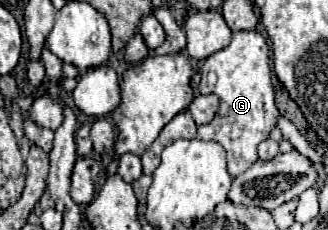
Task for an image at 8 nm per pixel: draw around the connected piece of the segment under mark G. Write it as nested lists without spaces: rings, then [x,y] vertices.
[[[235,31],[227,47],[201,63],[199,91],[203,95],[215,93],[221,99],[221,105],[215,119],[199,127],[197,137],[203,141],[217,141],[225,147],[231,175],[247,171],[257,161],[257,145],[269,137],[279,115],[273,101],[267,39],[259,31]]]

